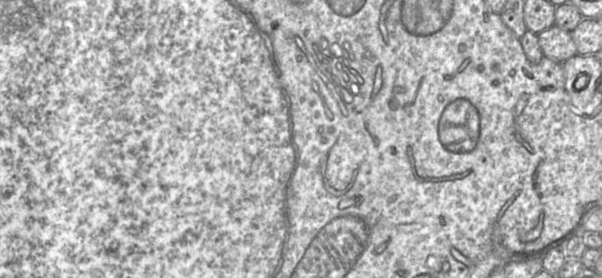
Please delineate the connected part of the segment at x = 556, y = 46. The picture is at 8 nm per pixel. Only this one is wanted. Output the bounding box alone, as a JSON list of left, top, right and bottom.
[537,25,577,63]

